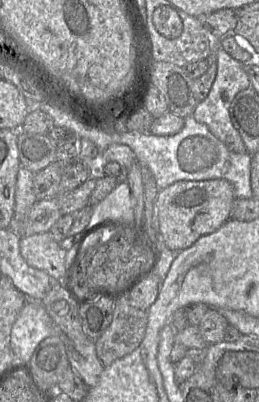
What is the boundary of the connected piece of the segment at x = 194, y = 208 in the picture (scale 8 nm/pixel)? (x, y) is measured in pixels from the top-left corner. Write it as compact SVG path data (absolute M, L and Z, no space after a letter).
M224 179L204 181L177 181L159 191L156 198L158 232L162 242L170 250L182 251L192 246L200 237L217 231L230 219L233 201L236 199L233 186Z

